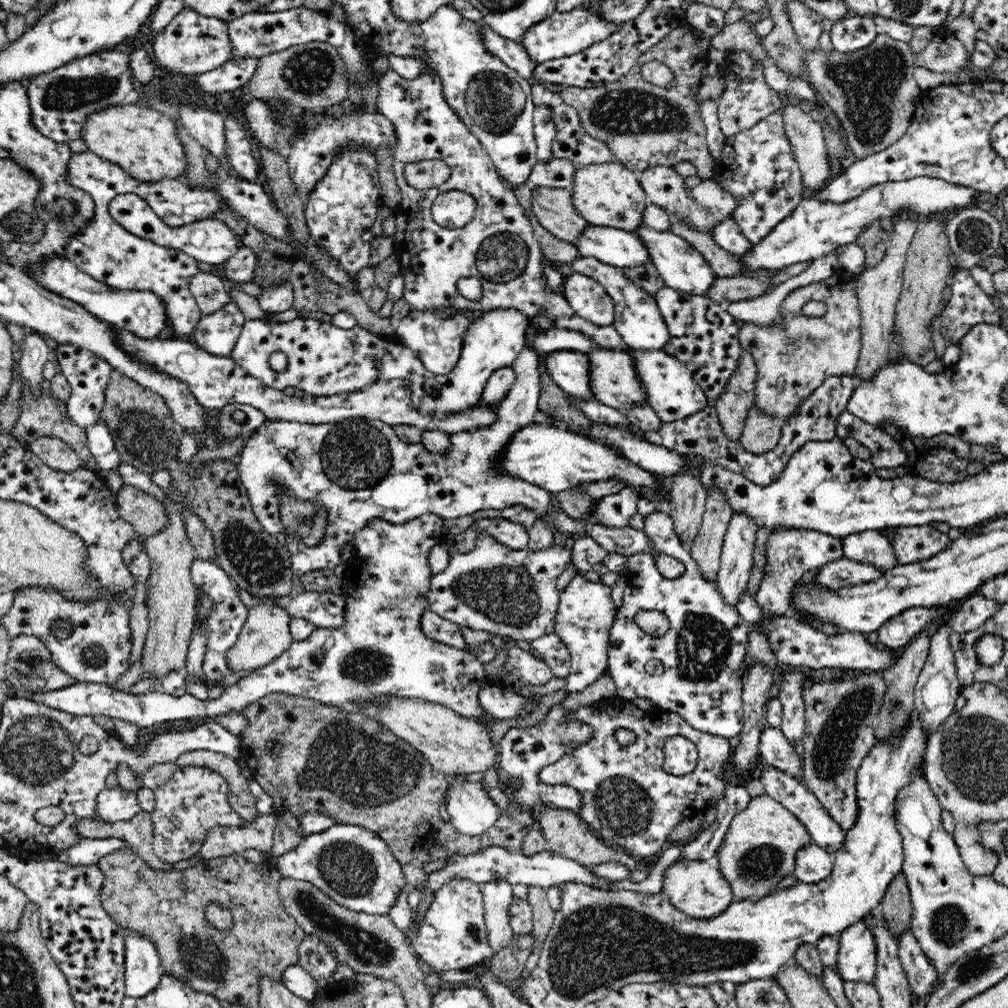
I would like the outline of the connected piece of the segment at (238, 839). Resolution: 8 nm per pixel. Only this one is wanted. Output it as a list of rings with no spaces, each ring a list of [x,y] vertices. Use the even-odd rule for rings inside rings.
[[[268,814],[261,815],[244,828],[214,826],[208,830],[199,854],[207,861],[249,849],[272,854],[276,819],[273,814]]]

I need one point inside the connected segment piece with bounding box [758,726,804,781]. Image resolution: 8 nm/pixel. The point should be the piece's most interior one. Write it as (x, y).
(776, 750)

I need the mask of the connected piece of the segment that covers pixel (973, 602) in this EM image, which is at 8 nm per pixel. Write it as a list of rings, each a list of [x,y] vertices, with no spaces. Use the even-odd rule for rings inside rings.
[[[976,591],[961,602],[955,617],[949,624],[950,628],[958,633],[976,630],[978,626],[982,626],[986,620],[992,618],[1001,606],[1002,604]]]

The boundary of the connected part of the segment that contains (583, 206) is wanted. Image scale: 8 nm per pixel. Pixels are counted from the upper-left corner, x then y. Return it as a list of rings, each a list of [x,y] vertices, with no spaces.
[[[619,162],[576,166],[570,191],[574,208],[594,226],[619,228],[632,233],[644,224],[642,216],[648,204],[638,174]]]

